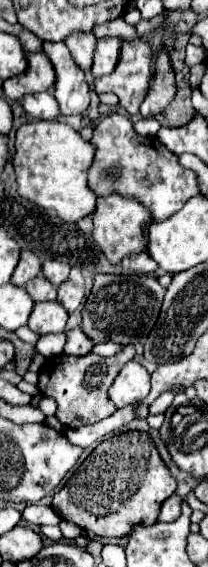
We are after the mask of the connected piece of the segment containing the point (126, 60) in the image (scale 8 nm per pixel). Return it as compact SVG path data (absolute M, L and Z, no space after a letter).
M136 38L136 42L122 42L122 54L116 70L112 74L94 80L96 92L98 90L114 92L120 100L120 106L130 116L136 116L150 86L152 76L150 66L152 66L152 52L142 38Z

